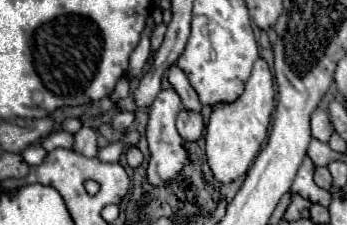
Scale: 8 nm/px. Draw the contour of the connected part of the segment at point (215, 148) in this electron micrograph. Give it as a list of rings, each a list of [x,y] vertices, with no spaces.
[[[259,58],[253,66],[249,80],[245,82],[245,92],[233,104],[215,106],[211,112],[211,120],[207,124],[207,134],[205,134],[207,164],[213,170],[213,176],[221,184],[233,182],[249,170],[249,166],[253,164],[255,156],[261,150],[261,144],[267,140],[273,108],[275,108],[273,76],[269,72],[267,62]]]

